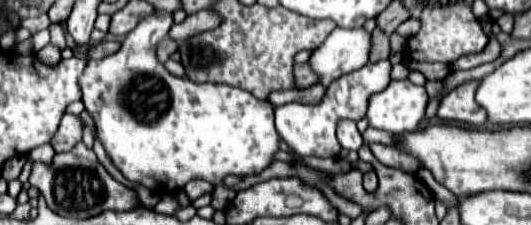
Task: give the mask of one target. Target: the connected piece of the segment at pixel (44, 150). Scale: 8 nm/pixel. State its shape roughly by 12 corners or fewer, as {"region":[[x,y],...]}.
{"region":[[43,144],[31,150],[27,158],[49,163],[55,151],[50,144]]}

